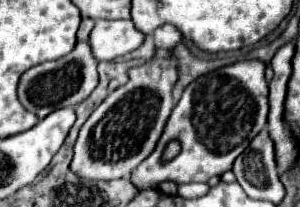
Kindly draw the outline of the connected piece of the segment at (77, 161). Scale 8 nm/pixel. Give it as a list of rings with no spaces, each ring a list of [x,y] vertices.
[[[162,24],[162,26],[158,26],[152,32],[152,36],[154,36],[154,44],[158,48],[158,54],[150,62],[132,68],[128,84],[124,84],[124,86],[116,88],[112,94],[108,94],[106,100],[90,114],[86,124],[80,128],[78,140],[74,144],[74,158],[72,158],[72,164],[70,164],[70,170],[76,176],[86,178],[86,180],[116,180],[116,178],[124,178],[142,160],[146,160],[154,152],[156,142],[162,136],[162,130],[164,130],[166,120],[170,116],[170,110],[174,106],[172,104],[172,88],[174,88],[174,82],[176,82],[176,62],[170,58],[168,50],[182,40],[182,34],[178,34],[178,30],[174,30],[174,26]]]

